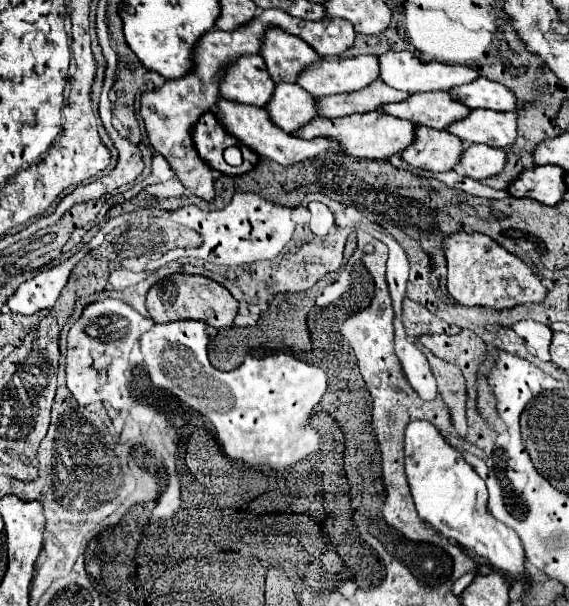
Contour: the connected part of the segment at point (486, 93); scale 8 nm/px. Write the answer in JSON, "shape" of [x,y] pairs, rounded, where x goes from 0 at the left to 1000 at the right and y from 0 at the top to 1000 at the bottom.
{"shape":[[[844,127],[812,144],[798,144],[791,153],[798,163],[808,163],[826,180],[907,183],[907,157],[900,157],[893,144],[854,127]]]}

